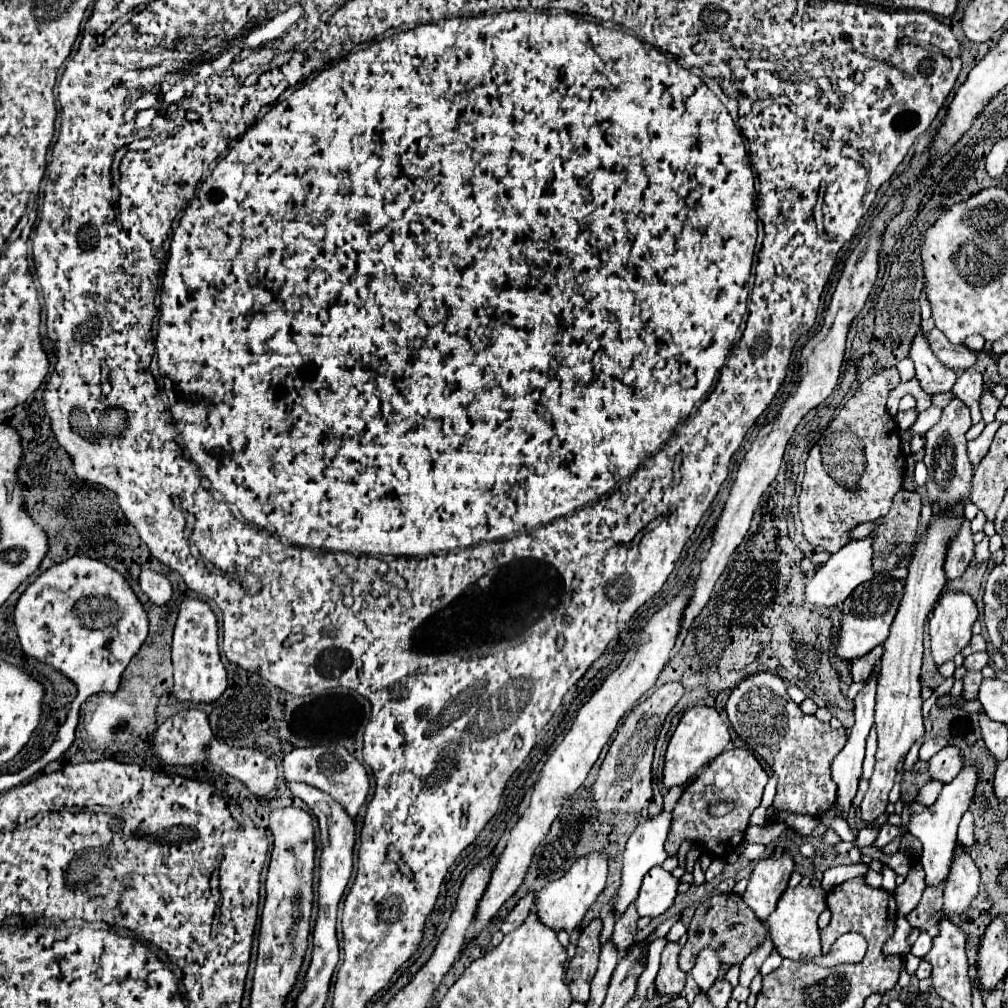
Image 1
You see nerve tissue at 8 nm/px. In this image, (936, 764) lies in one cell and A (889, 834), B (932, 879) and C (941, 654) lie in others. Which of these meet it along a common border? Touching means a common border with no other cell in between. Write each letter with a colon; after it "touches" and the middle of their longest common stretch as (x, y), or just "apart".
A: apart
B: touches (955, 776)
C: apart

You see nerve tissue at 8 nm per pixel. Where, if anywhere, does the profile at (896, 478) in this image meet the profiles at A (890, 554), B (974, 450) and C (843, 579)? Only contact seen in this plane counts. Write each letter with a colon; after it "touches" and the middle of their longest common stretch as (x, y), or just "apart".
A: touches (877, 518)
B: apart
C: touches (841, 547)

